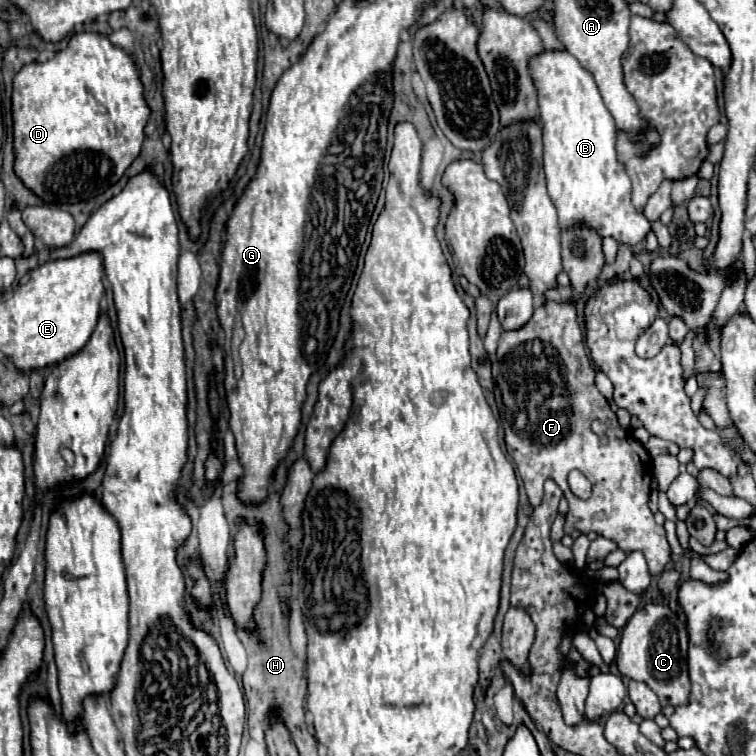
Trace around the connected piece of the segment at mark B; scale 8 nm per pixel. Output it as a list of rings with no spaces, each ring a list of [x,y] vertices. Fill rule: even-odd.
[[[543,49],[541,55],[535,55],[529,61],[529,73],[533,75],[533,83],[537,87],[539,121],[543,123],[543,167],[547,177],[547,191],[559,213],[561,227],[587,221],[599,231],[601,237],[615,237],[625,245],[641,243],[653,229],[645,215],[637,213],[631,205],[631,181],[615,153],[615,121],[601,99],[593,75],[573,55],[569,55],[569,51],[559,49]]]

